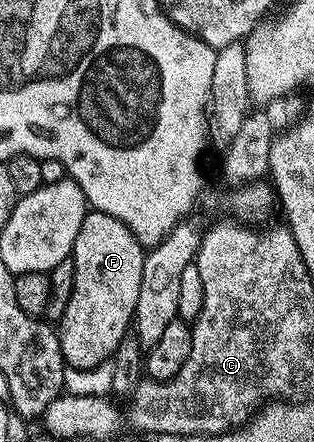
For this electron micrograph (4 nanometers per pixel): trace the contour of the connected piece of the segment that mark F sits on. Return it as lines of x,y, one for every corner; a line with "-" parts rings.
89,211
81,223
81,231
77,231
73,256
73,295
69,295
69,307
65,307
65,315
57,322
59,346
63,352
64,362
70,368
95,369
98,365
110,362
121,339
132,328
137,295
141,295
145,246
136,239
133,231
129,231
129,227
125,227
125,223
121,223
121,219
113,219
113,215
105,215
98,211

